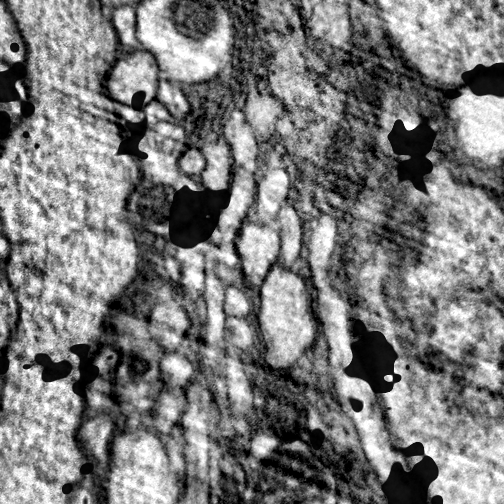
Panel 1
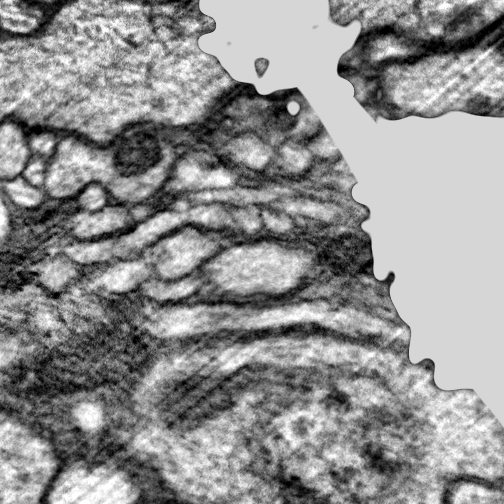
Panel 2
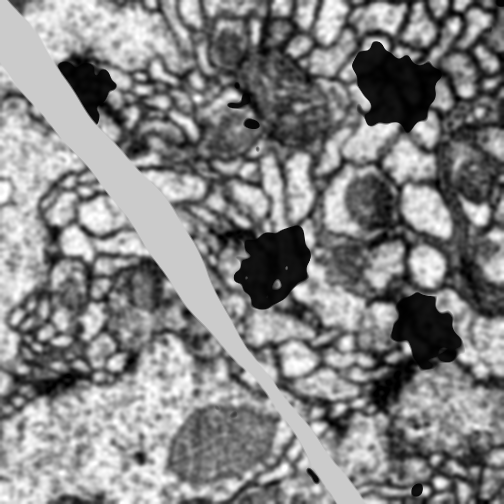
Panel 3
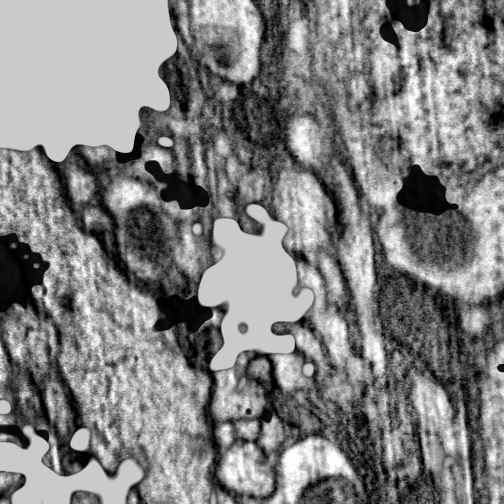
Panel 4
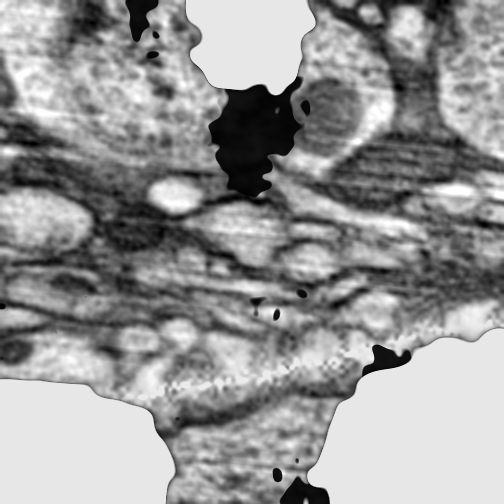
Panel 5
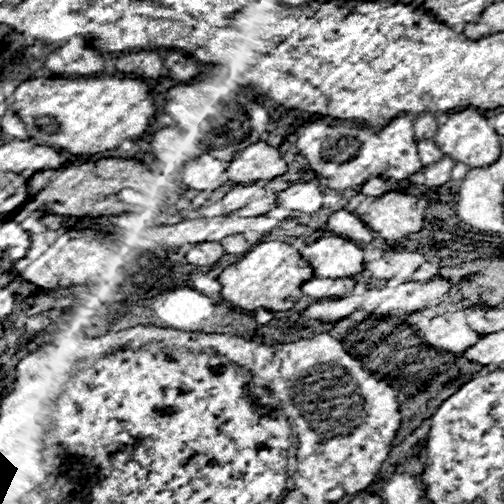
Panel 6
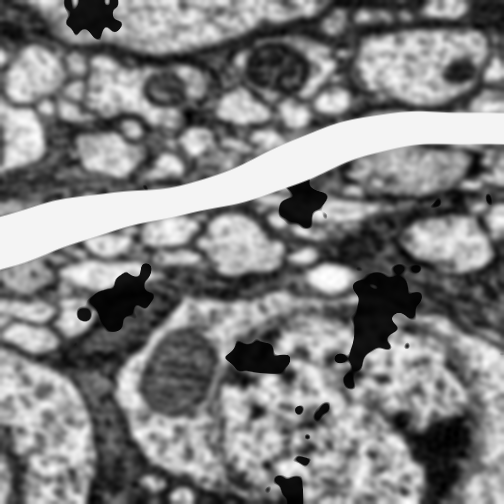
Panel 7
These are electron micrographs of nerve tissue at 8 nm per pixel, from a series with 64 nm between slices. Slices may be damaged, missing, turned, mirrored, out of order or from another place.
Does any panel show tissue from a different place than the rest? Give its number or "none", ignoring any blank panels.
3

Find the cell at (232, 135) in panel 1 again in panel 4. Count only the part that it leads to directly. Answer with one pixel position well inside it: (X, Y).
(303, 339)

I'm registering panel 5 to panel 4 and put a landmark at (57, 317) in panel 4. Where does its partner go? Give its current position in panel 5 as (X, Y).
(243, 495)

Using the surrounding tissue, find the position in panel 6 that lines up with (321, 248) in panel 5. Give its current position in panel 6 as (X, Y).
(332, 268)

